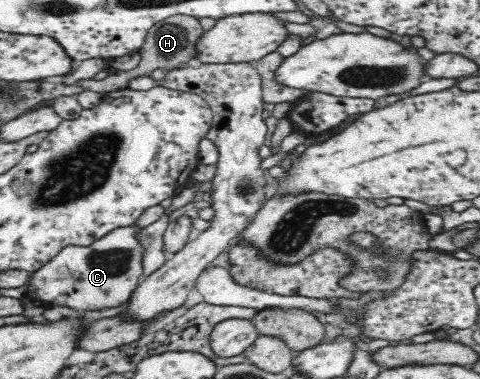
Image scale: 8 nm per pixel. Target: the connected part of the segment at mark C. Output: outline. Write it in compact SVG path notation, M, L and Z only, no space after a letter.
M139 226L117 228L88 246L65 246L49 263L31 275L27 296L45 309L69 307L77 311L101 311L123 305L145 278L143 246L137 240L139 231Z

